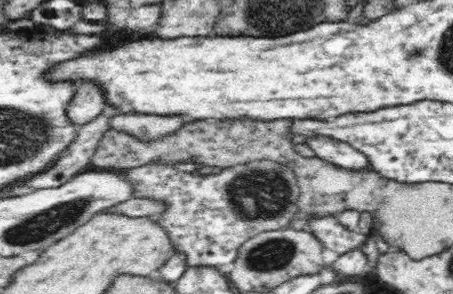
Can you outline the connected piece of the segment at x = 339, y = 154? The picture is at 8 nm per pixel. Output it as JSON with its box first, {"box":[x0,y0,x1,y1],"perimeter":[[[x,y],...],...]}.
{"box":[307,136,369,170],"perimeter":[[[307,136],[307,144],[317,157],[351,170],[369,170],[367,156],[357,151],[352,145],[327,136]]]}

